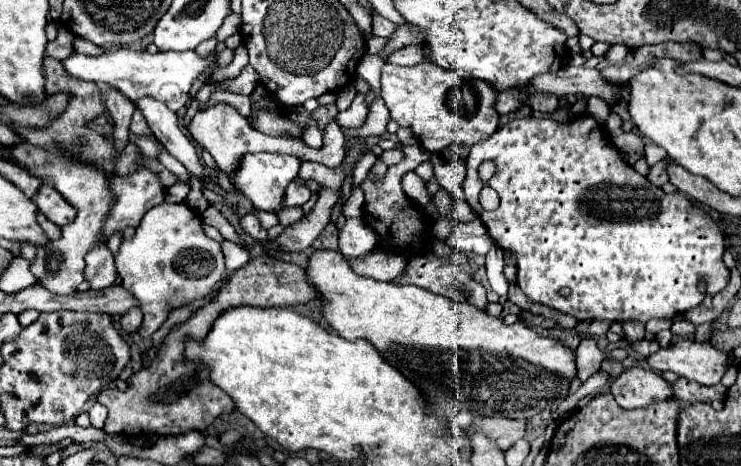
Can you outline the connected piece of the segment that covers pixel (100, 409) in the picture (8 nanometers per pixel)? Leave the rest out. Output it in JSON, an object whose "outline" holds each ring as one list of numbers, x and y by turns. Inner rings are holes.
{"outline":[[94,403,94,405,90,407,88,415,90,415,92,427,96,427,96,429,102,429,102,427,104,427,104,421,106,421,106,407,104,407,104,405]]}

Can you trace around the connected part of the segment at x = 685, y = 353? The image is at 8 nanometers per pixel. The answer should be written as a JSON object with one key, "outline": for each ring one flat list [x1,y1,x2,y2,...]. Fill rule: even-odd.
{"outline":[[680,339,666,349,658,349,654,355,648,357,648,365,654,371,674,371,688,381,696,381,700,385,716,385,724,375,724,351,716,349,710,341,698,343,692,339]]}

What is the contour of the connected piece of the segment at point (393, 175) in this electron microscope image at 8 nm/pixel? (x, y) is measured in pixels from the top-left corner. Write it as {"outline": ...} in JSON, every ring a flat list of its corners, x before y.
{"outline":[[419,143,404,146,404,159,398,165,388,167,386,175,382,179,374,177,372,173,366,175,366,179,360,183,360,189,364,193,364,225,378,237,378,247,384,249,394,249,402,255,422,255,428,253,432,247,432,223,428,219,428,215,424,213,422,207,418,207,414,201,410,201,406,197,406,193,400,187,400,179,404,173,414,171,422,161,430,159,430,153,424,151,424,147,420,147]]}

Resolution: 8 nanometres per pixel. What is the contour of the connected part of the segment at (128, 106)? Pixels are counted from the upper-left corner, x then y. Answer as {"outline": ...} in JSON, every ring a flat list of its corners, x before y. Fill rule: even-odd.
{"outline":[[110,89,106,93,106,99,104,99,104,105,108,109,108,113,112,115,114,119,114,139,116,139,116,147,122,149,124,143,128,141,128,125,130,125,130,119,132,119,132,113,134,113,134,103,120,91,116,89]]}

